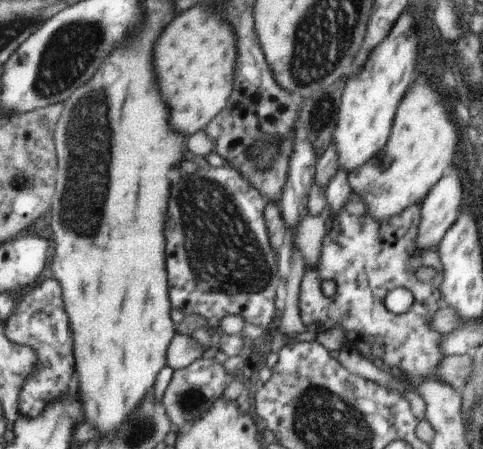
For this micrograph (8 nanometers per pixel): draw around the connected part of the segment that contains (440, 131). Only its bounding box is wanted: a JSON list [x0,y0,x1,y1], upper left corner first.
[347,82,458,222]

